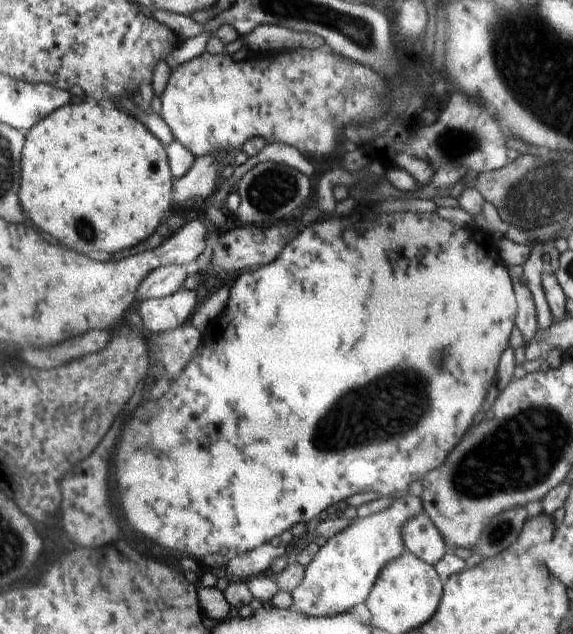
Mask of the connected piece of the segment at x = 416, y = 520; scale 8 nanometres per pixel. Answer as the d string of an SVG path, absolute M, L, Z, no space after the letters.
M424 511L408 519L403 525L402 537L405 549L433 566L447 552L443 536Z

